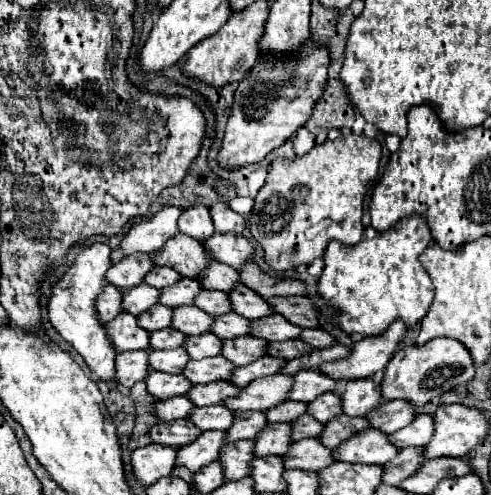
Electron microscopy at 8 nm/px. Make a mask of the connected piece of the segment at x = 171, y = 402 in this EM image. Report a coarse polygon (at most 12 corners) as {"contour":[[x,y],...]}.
{"contour":[[186,397],[152,403],[162,421],[188,417],[194,405]]}

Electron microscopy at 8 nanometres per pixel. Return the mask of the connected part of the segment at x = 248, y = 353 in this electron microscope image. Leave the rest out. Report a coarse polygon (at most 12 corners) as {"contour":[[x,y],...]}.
{"contour":[[242,335],[222,343],[236,367],[266,355],[266,341]]}

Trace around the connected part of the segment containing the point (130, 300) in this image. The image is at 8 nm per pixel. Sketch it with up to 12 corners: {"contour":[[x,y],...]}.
{"contour":[[142,283],[124,291],[126,313],[140,315],[158,303],[160,291]]}

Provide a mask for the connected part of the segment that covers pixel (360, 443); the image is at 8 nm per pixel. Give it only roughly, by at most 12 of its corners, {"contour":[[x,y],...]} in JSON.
{"contour":[[364,429],[332,449],[334,461],[384,465],[398,455],[388,435]]}

